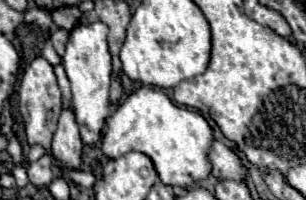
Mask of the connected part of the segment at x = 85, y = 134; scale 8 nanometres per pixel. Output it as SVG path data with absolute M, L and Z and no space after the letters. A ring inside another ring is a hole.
M78 22L78 26L74 26L74 30L70 32L64 54L64 68L72 86L72 112L78 122L80 138L88 146L100 144L102 128L106 124L106 118L110 116L108 90L110 90L112 62L110 62L106 36L108 36L108 26L104 22L92 22L92 24Z

